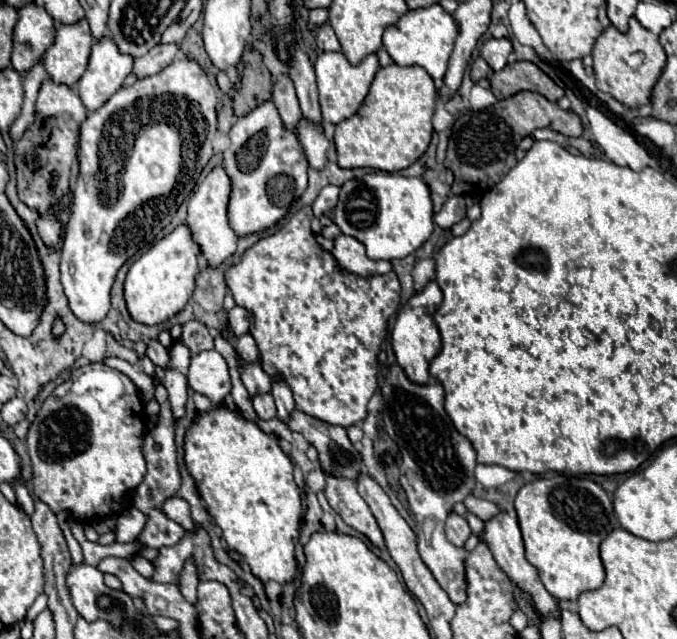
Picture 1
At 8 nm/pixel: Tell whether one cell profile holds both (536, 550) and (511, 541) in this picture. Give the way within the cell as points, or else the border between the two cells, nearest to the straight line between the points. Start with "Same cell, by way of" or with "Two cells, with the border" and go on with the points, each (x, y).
Two cells, with the border (516, 516), (519, 520), (519, 527), (523, 536), (527, 561), (537, 569), (539, 579), (545, 586), (545, 589), (562, 604)

